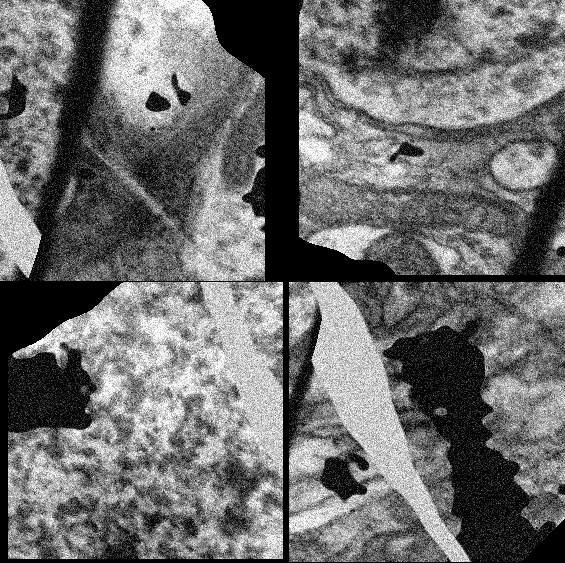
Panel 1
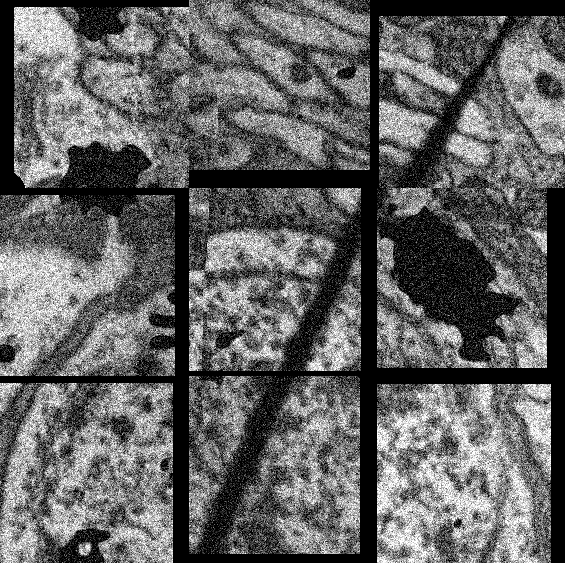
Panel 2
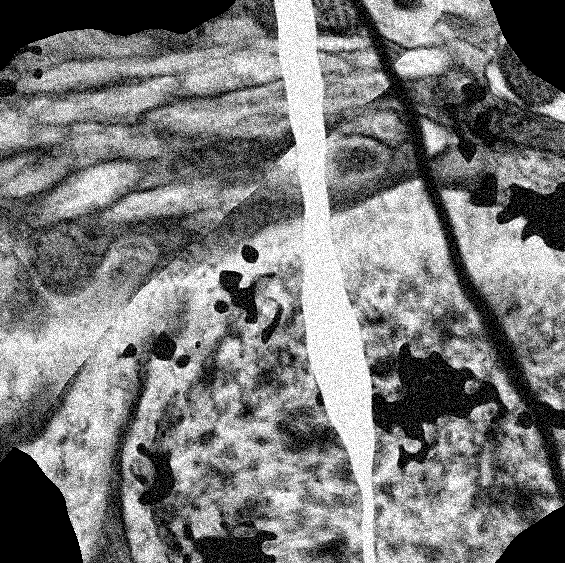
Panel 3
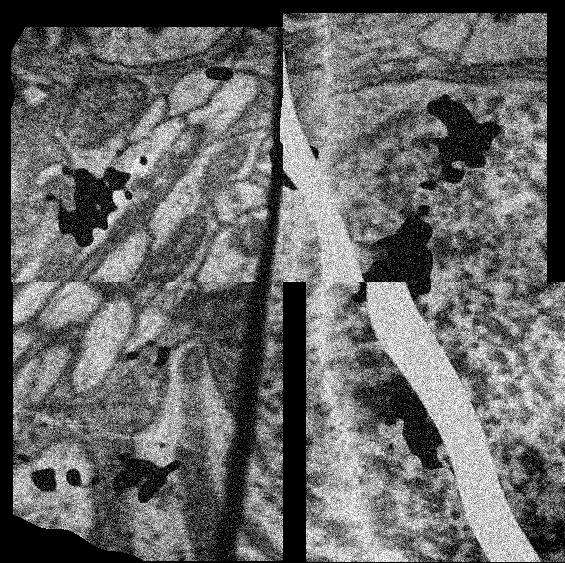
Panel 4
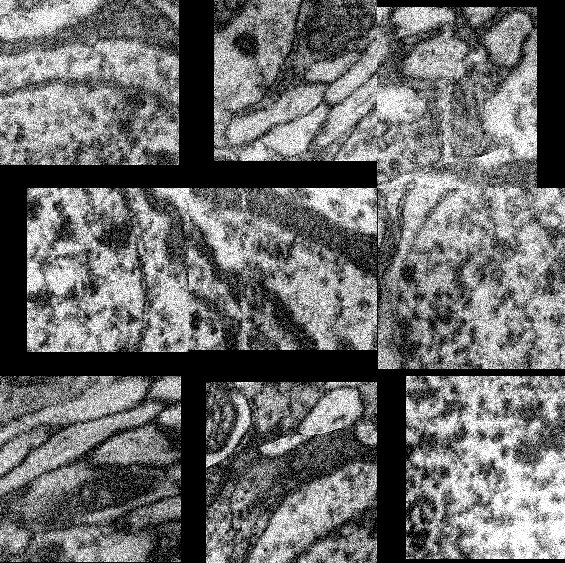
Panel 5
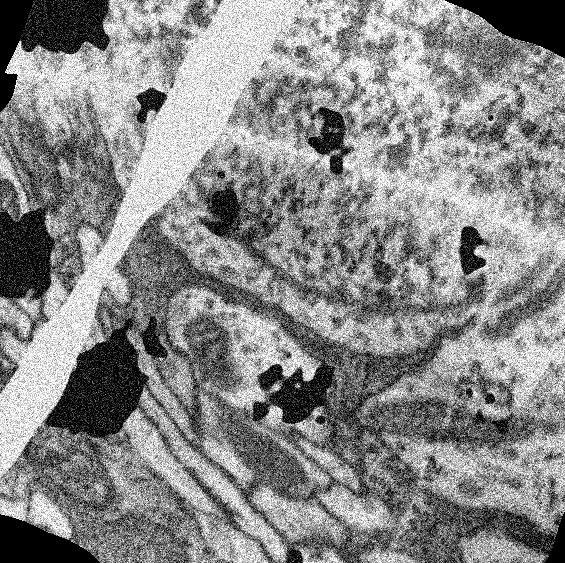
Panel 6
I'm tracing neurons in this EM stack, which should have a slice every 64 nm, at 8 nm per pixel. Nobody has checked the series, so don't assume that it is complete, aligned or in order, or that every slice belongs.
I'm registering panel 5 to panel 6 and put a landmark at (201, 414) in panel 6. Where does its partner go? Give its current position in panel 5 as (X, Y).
(51, 498)

